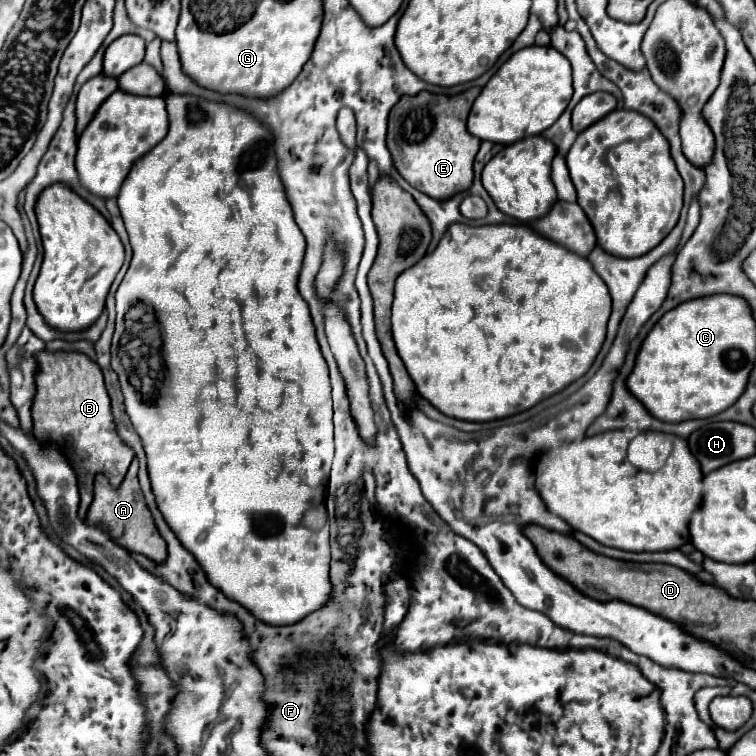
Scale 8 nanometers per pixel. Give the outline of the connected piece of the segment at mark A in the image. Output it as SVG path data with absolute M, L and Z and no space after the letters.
M136 459L132 461L132 465L130 465L130 469L128 469L128 473L126 473L126 477L118 489L112 489L108 479L104 475L98 475L96 483L94 483L94 501L88 509L86 523L88 525L102 525L104 529L108 529L108 535L112 537L112 541L116 541L120 547L124 547L132 553L146 555L154 563L162 565L166 561L166 543L158 535L156 525L152 521L152 515L144 505L144 497L142 497L136 475L138 475Z

